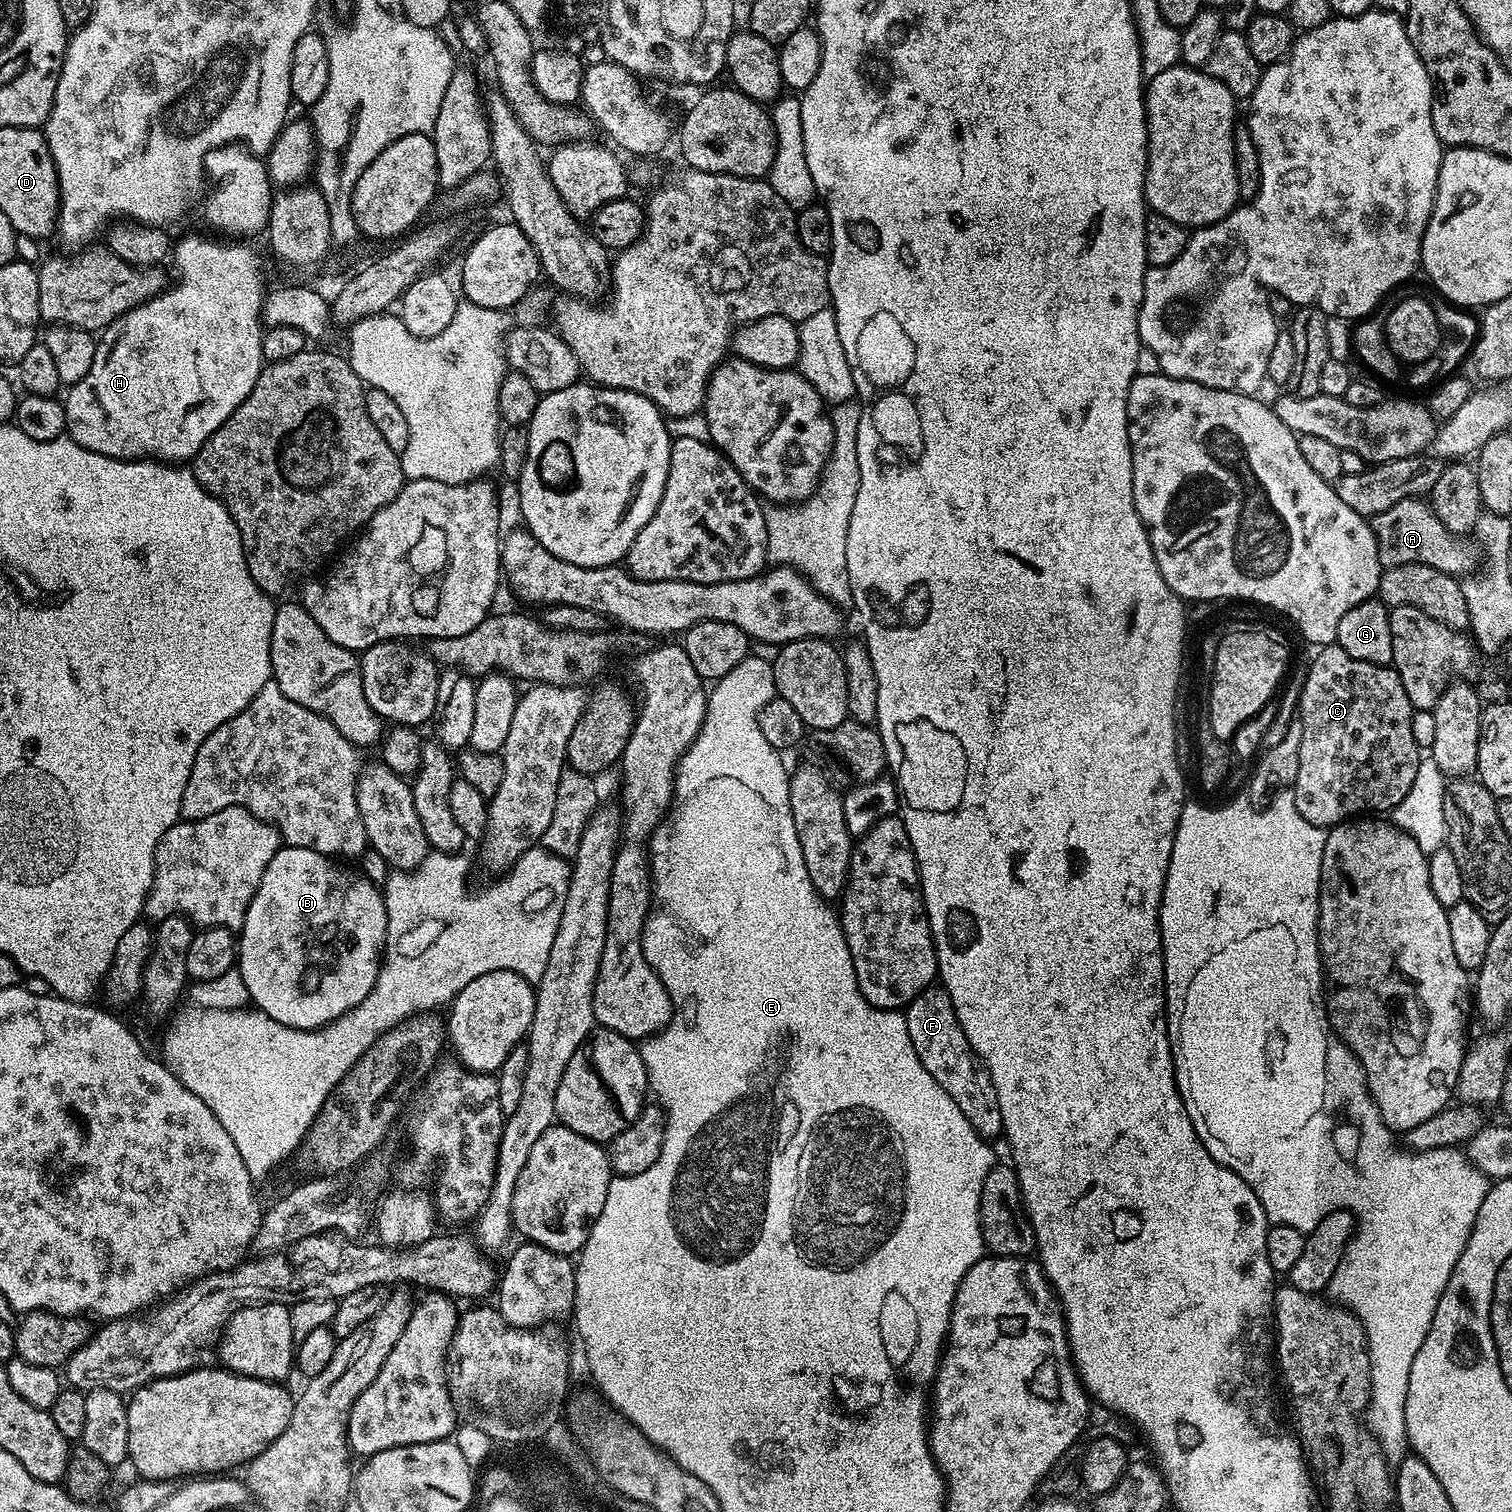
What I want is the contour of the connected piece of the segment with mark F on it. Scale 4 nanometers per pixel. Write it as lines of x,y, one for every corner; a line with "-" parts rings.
933,986
919,992
906,1006
904,1017
906,1030
910,1030
910,1042
914,1042
918,1058
922,1066
926,1066
930,1078
958,1102
958,1110
970,1118
970,1126
974,1126
976,1133
985,1138
999,1137
1004,1127
1002,1110
998,1110
998,1094
980,1056
970,1042
966,1042
966,1034
958,1022
948,991
942,986

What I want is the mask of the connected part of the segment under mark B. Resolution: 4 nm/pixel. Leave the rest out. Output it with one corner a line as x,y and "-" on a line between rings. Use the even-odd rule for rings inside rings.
281,846
274,854
274,858
270,858
270,866
266,866
266,874
262,874
262,882
246,912
244,927
239,929
238,967
242,974
242,982
246,982
249,1001
259,1011
274,1018
274,1022
282,1022
282,1026
310,1032
313,1028
325,1028
326,1025
333,1024
338,1017
354,1011
371,994
380,974
382,953
386,942
384,893
359,871
351,872
350,869
343,868
340,864
343,863
337,862
333,857
318,854
314,850

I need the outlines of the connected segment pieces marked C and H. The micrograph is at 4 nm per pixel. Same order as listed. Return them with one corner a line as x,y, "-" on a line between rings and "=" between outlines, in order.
1337,643
1325,644
1317,652
1320,653
1312,664
1307,665
1306,686
1302,686
1300,695
1298,719
1302,724
1302,740
1294,791
1298,814
1306,822
1314,822
1314,826
1331,830
1361,814
1391,813
1410,794
1410,786
1414,786
1422,749
1414,742
1414,730
1410,730
1414,709
1395,668
1358,662
1358,658
1350,658
=
184,236
174,244
174,260
176,256
176,285
165,287
154,298
130,310
119,320
103,329
96,345
94,362
86,374
77,384
67,389
68,397
63,397
62,403
66,410
66,432
74,442
86,450
94,450
98,454
106,454
110,458
119,460
154,459
161,462
188,462
202,450
202,446
242,402
254,390
254,382
258,382
260,372
266,366
264,358
264,334
266,325
262,319
264,314
264,264
260,256
251,248
248,242
225,242
223,239
211,240
208,236

